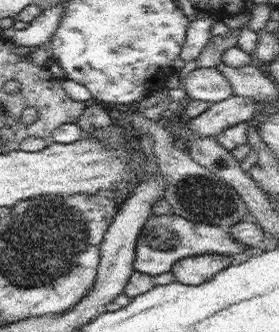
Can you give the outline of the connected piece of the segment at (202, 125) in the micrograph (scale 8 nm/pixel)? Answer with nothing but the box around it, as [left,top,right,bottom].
[190,96,257,136]

